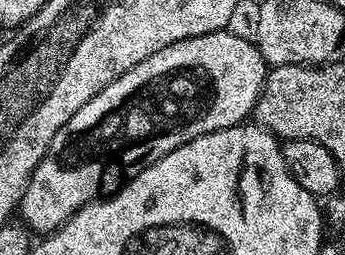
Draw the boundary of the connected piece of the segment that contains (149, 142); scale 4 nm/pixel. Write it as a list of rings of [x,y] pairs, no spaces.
[[[226,30],[179,40],[158,50],[158,54],[150,54],[138,62],[138,66],[116,76],[110,86],[94,94],[94,98],[90,98],[90,102],[86,102],[86,106],[82,106],[82,110],[78,110],[78,114],[74,114],[74,118],[54,134],[54,142],[50,142],[42,162],[38,162],[32,171],[22,194],[18,205],[19,219],[33,233],[54,232],[78,209],[93,203],[101,195],[104,175],[112,180],[121,176],[121,181],[127,182],[146,170],[146,166],[158,162],[158,158],[170,154],[170,150],[178,150],[178,146],[202,134],[245,123],[255,113],[269,71],[264,55],[255,44],[234,38],[234,34]]]

